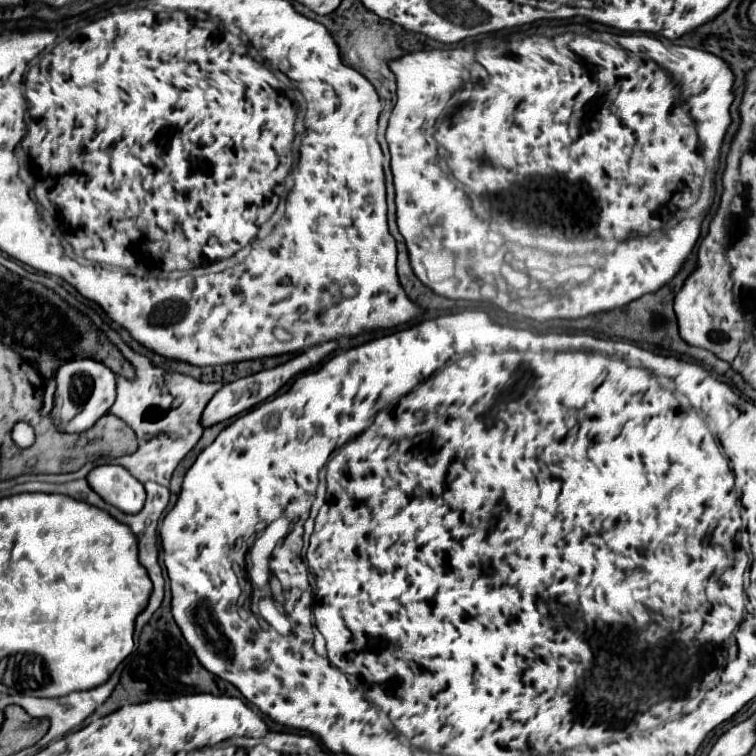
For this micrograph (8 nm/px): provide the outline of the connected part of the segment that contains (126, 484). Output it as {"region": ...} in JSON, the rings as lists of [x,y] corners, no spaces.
{"region":[[[96,466],[86,480],[98,496],[126,514],[136,514],[144,506],[144,486],[124,466]]]}

